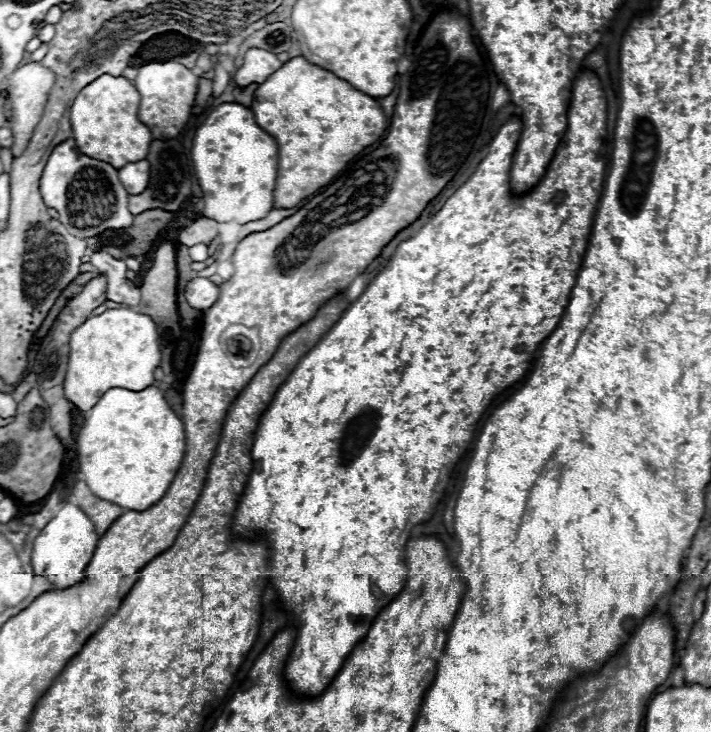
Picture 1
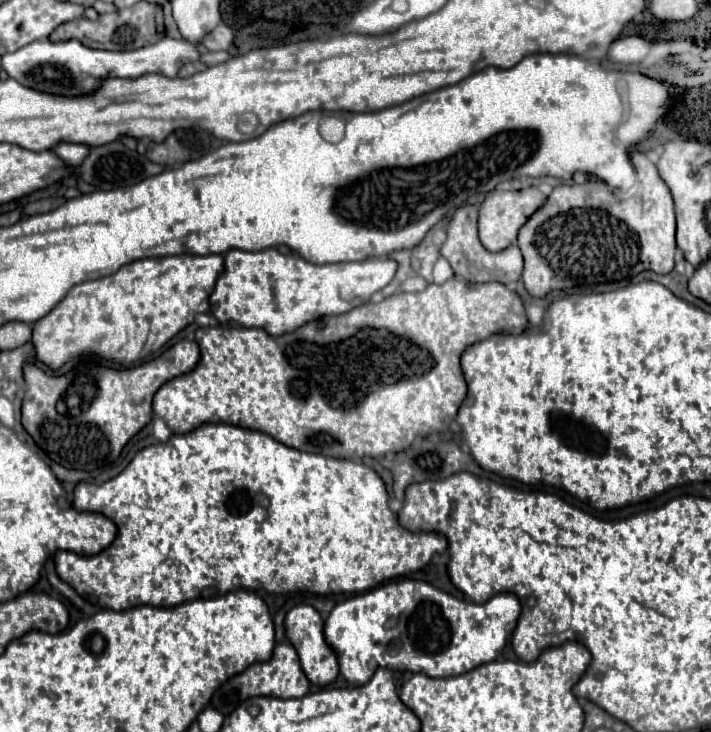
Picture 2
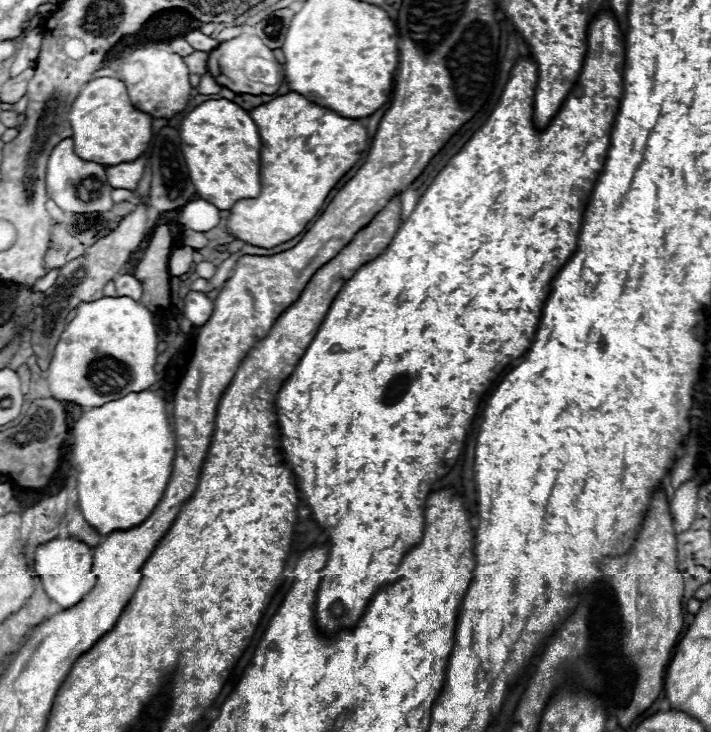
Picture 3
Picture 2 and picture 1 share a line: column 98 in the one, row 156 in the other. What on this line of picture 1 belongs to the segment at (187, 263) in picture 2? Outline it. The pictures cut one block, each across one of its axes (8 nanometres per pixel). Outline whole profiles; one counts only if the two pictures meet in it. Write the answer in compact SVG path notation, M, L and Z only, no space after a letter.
M302 56L286 62L266 82L258 86L250 110L254 112L258 126L278 142L278 178L274 188L274 208L294 208L300 200L330 184L332 178L340 170L344 170L344 166L352 158L356 158L366 146L378 142L388 128L386 116L374 98L354 90L348 82L340 80L332 72L308 64Z

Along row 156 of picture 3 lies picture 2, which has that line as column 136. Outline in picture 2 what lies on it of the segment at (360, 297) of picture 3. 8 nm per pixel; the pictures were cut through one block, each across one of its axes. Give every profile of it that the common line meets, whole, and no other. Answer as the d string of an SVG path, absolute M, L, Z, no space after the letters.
M202 424L188 434L172 434L168 442L158 442L158 444L146 446L140 452L136 452L132 462L118 476L106 480L100 486L78 482L74 488L74 508L104 514L118 526L118 534L116 534L114 542L106 550L102 550L98 556L78 556L76 552L68 552L68 550L56 552L54 554L56 572L84 600L88 600L90 604L98 604L100 608L112 608L112 610L124 610L124 608L130 608L136 604L152 604L158 608L170 608L172 604L182 604L184 600L222 596L224 592L232 592L236 588L266 590L272 594L286 594L286 592L294 592L294 590L296 592L312 592L312 594L366 592L368 588L376 588L386 580L422 570L434 554L446 552L446 548L448 548L444 534L440 534L440 540L432 540L432 534L422 536L420 532L410 532L410 530L402 528L396 520L396 514L392 514L392 510L388 508L388 494L386 494L384 482L372 468L364 466L362 462L354 464L352 460L330 458L330 456L322 456L322 454L310 454L310 452L302 452L296 448L288 448L264 432L246 430L246 428L238 428L238 426L230 426L230 424Z

